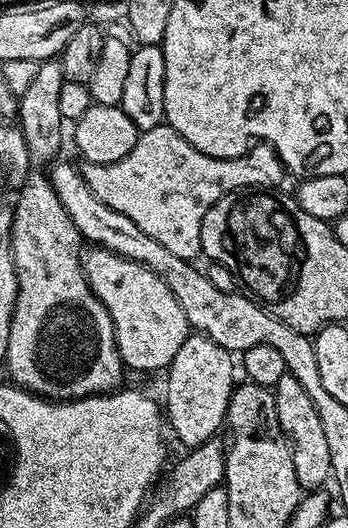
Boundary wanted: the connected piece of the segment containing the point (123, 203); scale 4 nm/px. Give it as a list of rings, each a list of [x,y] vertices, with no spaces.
[[[163,122],[152,130],[139,135],[136,146],[124,158],[111,164],[87,164],[80,168],[82,177],[88,182],[92,194],[104,202],[104,206],[112,206],[112,210],[120,210],[127,218],[132,218],[148,238],[156,238],[160,246],[168,246],[176,258],[184,258],[194,262],[202,256],[200,242],[200,226],[204,226],[204,214],[212,210],[220,198],[230,192],[241,192],[243,188],[257,188],[262,190],[278,190],[288,177],[288,169],[275,148],[261,142],[255,143],[242,156],[236,158],[212,158],[208,154],[198,152],[181,136],[175,128]]]

